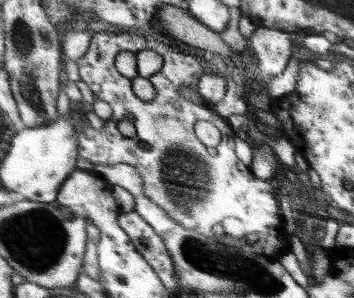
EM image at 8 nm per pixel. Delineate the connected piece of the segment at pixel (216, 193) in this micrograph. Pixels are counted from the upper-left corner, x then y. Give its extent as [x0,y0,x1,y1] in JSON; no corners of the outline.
[75,31,290,258]

